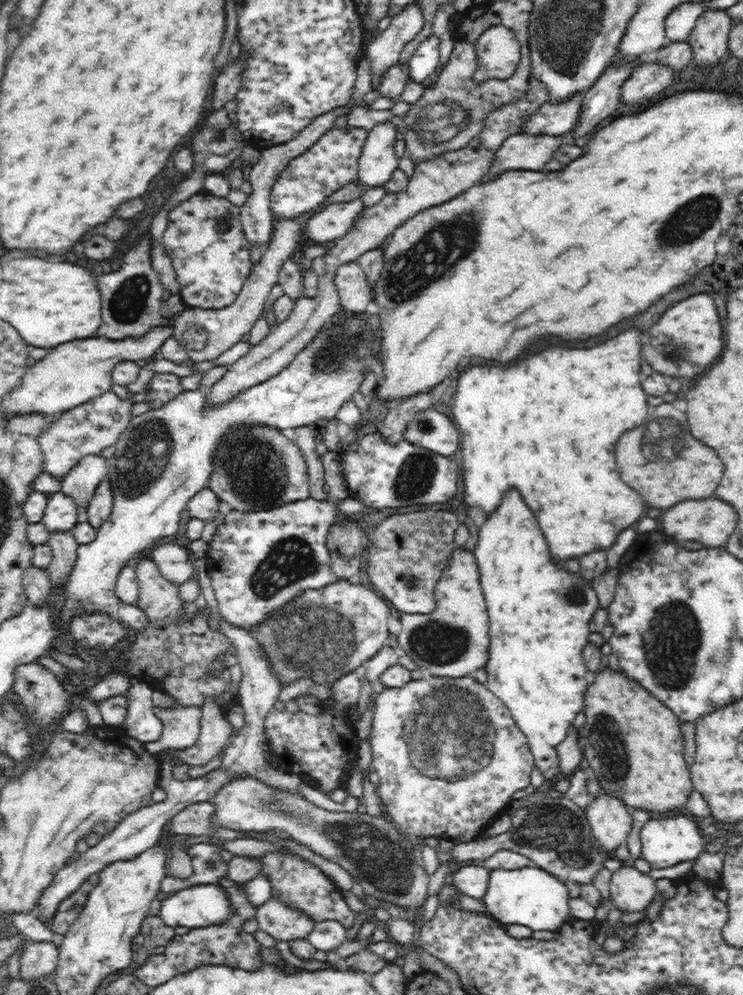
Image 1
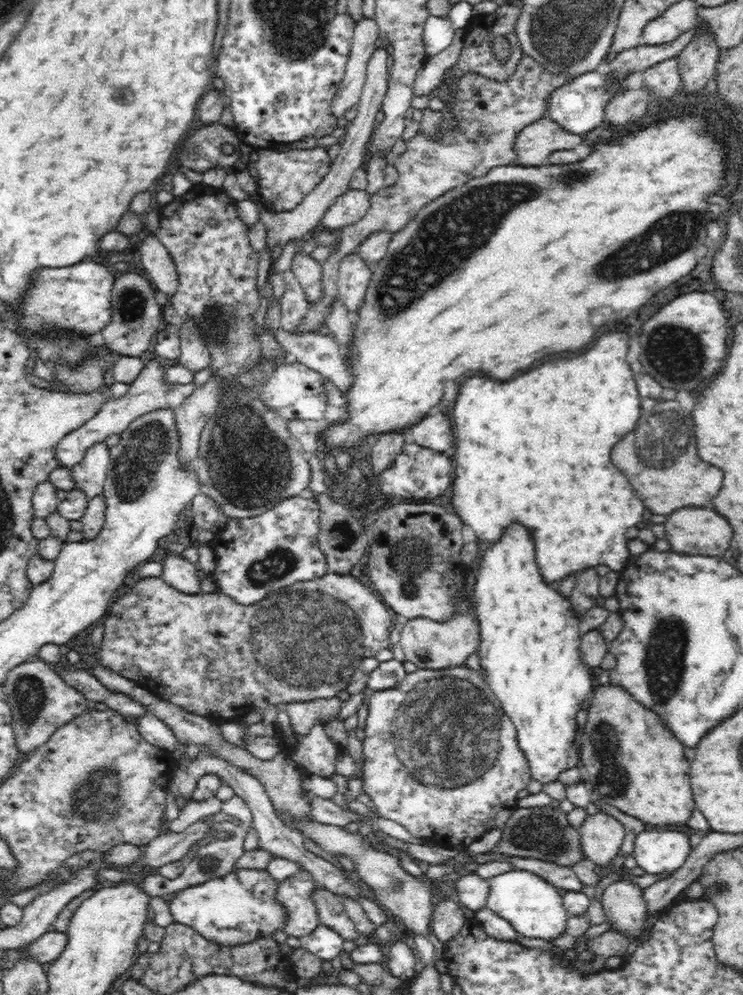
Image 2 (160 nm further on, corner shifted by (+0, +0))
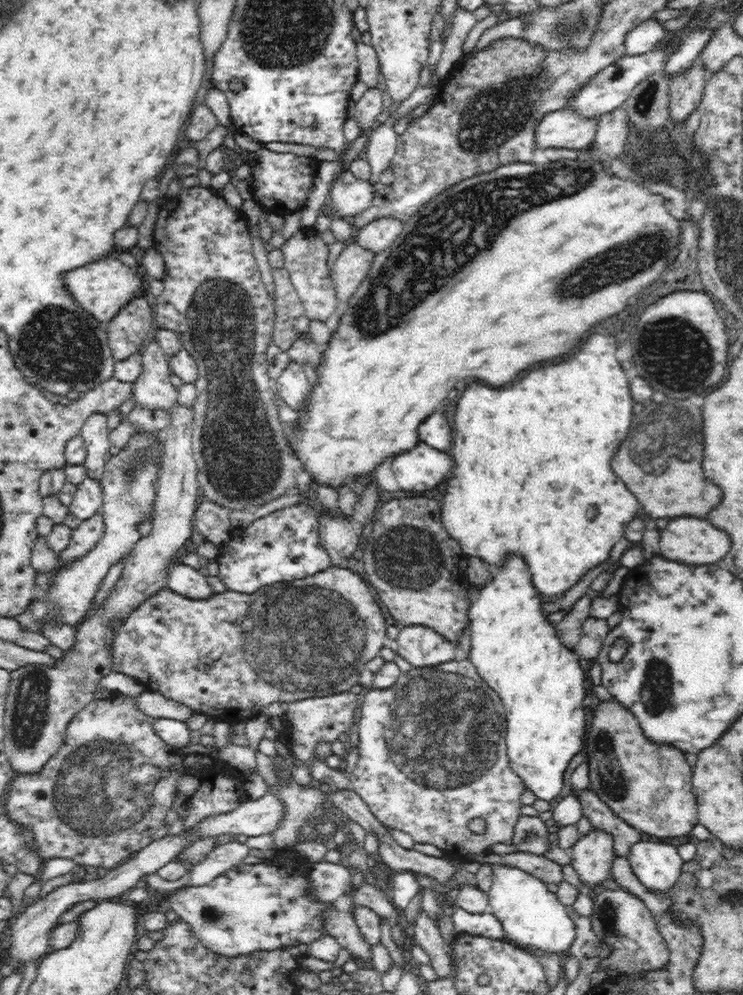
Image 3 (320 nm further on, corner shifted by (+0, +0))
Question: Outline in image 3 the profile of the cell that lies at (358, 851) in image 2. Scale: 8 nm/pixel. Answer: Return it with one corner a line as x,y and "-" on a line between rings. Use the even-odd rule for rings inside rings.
422,910
414,920
414,940
420,945
424,952
430,957
430,966
436,972
438,978
443,979
450,976
452,965
448,956
448,946
440,935
437,924
431,920

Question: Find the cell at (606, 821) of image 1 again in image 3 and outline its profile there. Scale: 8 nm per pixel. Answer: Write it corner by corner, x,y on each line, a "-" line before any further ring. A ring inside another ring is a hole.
594,828
572,846
569,854
578,878
586,886
596,888
611,872
613,860
616,858
614,839
611,834

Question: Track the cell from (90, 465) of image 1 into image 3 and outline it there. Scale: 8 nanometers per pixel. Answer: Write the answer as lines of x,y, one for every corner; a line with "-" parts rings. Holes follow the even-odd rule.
92,413
81,426
80,436
85,441
85,447
87,450
87,456
84,460
84,465
86,465
86,476
94,479
101,479
103,477
103,472
105,469
105,464
108,458
111,456
108,452
110,449
109,428
106,423
106,414
104,413

